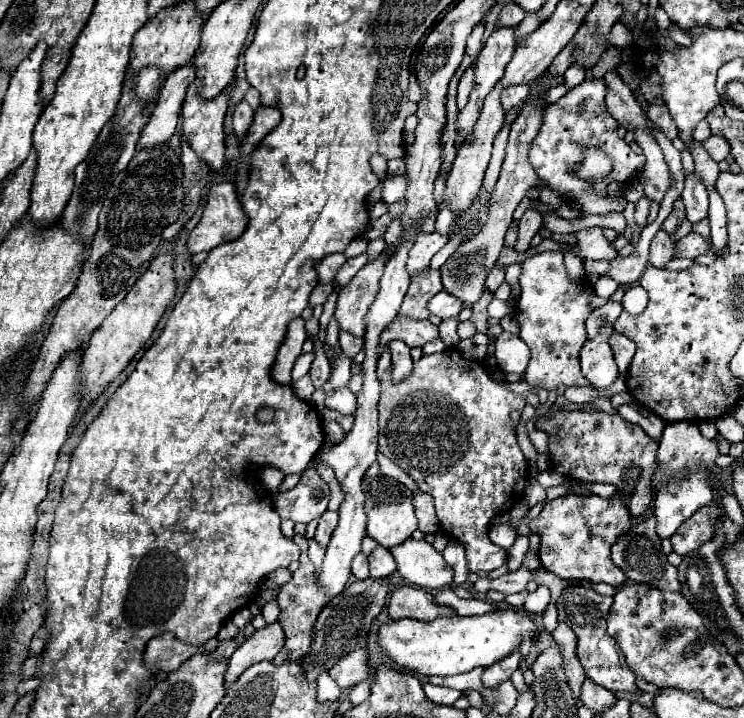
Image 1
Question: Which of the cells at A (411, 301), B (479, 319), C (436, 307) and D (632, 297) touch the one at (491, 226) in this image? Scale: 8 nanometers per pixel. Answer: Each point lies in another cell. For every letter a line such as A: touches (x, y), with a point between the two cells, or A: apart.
A: touches (441, 278)
B: touches (480, 296)
C: touches (452, 294)
D: apart

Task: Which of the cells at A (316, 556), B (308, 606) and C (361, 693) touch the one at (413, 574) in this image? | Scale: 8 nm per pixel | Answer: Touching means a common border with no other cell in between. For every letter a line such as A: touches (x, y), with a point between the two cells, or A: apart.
A: apart
B: apart
C: apart

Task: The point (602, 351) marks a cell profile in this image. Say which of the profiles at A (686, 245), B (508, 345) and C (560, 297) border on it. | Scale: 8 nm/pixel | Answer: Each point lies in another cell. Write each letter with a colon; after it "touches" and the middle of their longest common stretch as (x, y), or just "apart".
A: apart
B: apart
C: touches (581, 348)

